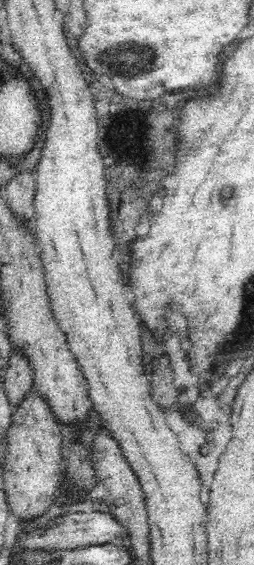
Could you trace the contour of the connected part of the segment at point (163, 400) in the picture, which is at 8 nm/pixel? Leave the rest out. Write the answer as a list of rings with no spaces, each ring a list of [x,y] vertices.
[[[159,353],[151,361],[151,373],[147,374],[149,378],[149,392],[151,400],[157,408],[163,411],[169,411],[173,407],[179,409],[179,397],[185,391],[185,387],[175,386],[175,371],[171,357],[165,353]]]

